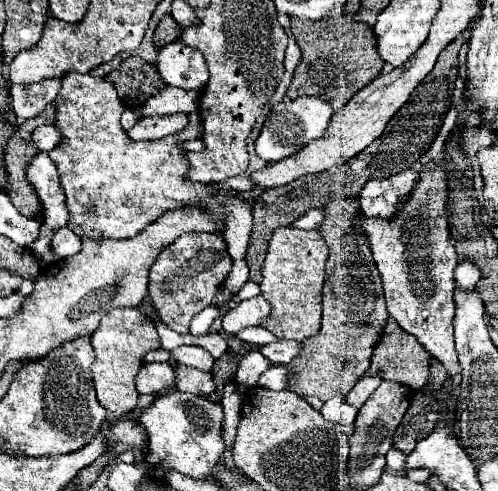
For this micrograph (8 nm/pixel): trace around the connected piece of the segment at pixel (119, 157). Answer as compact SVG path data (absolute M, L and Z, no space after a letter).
M69 72L61 78L61 90L55 98L55 108L57 108L55 128L61 132L61 142L49 152L49 156L59 170L61 186L67 196L67 210L71 216L69 224L67 224L69 230L73 230L77 236L83 236L83 238L115 238L115 240L133 238L145 226L155 222L165 210L173 210L173 208L203 200L205 204L209 204L213 218L225 222L227 230L223 232L223 236L227 240L229 256L233 258L233 270L229 272L227 280L219 288L213 304L217 306L229 294L241 290L241 286L249 280L249 268L245 262L245 254L247 254L249 234L251 234L251 226L253 226L253 214L249 208L241 206L241 202L215 202L211 198L211 194L215 190L213 186L193 184L185 178L189 162L185 160L185 152L177 146L177 142L193 140L203 134L201 118L197 112L189 114L189 126L175 136L167 136L163 140L153 140L153 142L135 142L135 140L127 138L127 132L119 124L123 104L119 100L115 88L105 78L95 78L91 74L79 74L79 72Z

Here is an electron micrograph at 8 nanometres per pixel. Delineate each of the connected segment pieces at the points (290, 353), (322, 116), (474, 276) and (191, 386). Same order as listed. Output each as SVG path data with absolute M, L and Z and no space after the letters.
M279 338L273 344L261 346L261 354L267 356L273 364L285 364L285 362L291 362L291 358L295 358L295 354L299 354L301 348L303 348L301 342L291 342L287 338Z
M303 96L297 100L285 98L281 104L271 108L265 120L265 126L255 142L255 152L265 162L279 162L283 158L289 158L291 154L297 154L307 142L321 138L327 132L331 114L333 114L331 106L319 98L313 98L313 96Z
M469 262L459 264L455 270L455 286L459 286L459 290L463 292L473 292L479 278L481 278L481 272L475 270L475 266L471 266Z
M175 364L175 372L177 372L177 382L175 382L177 390L197 392L201 396L209 396L215 392L215 382L209 372L187 368L183 364Z

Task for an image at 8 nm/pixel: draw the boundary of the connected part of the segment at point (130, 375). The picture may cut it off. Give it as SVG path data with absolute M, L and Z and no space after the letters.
M139 308L111 310L111 314L105 314L99 328L93 332L91 344L97 354L91 370L99 404L113 414L125 414L133 410L139 400L135 390L135 374L143 366L143 356L151 350L161 350L153 320L147 318Z

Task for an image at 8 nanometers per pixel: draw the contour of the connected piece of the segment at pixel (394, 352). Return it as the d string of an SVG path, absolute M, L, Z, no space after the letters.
M389 318L383 338L373 350L369 372L379 372L383 380L401 382L413 390L421 390L421 388L427 388L427 380L429 380L429 352L419 344L415 336L407 334L393 318Z

